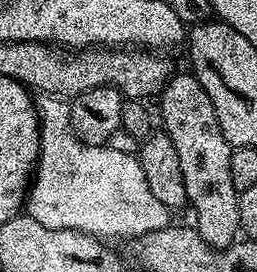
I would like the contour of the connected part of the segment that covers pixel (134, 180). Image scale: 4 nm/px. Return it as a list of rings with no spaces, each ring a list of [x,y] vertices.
[[[40,93],[35,96],[34,102],[36,104],[36,113],[40,116],[40,157],[36,160],[34,178],[31,180],[30,190],[26,196],[26,213],[30,218],[38,221],[38,225],[46,225],[46,229],[81,231],[105,241],[113,241],[112,239],[133,239],[133,241],[136,241],[143,236],[149,235],[152,231],[169,226],[169,208],[164,207],[162,201],[158,201],[158,197],[154,197],[154,193],[150,193],[150,185],[146,185],[146,173],[142,173],[140,160],[133,152],[131,155],[128,151],[119,151],[118,148],[112,147],[113,145],[89,145],[77,139],[76,132],[72,130],[72,105],[67,98]]]

